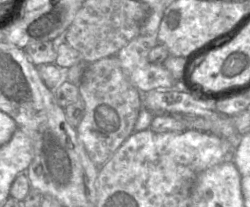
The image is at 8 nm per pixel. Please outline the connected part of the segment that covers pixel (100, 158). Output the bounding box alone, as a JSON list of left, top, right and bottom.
[75,55,143,167]

